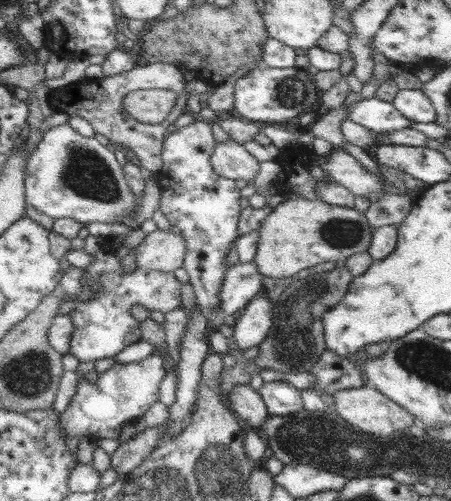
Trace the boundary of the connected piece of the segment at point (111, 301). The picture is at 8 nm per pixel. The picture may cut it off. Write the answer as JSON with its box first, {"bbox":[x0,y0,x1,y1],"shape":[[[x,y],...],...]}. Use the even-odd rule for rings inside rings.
{"bbox":[68,248,182,365],"shape":[[[99,248],[96,254],[93,254],[93,261],[84,270],[86,277],[83,277],[83,283],[87,291],[77,300],[75,309],[68,314],[71,316],[71,320],[73,320],[73,326],[75,326],[75,331],[73,331],[71,342],[69,343],[70,354],[71,356],[75,356],[80,362],[86,362],[90,365],[103,358],[115,357],[123,348],[142,339],[140,322],[131,314],[131,308],[135,304],[145,306],[149,311],[157,310],[164,315],[167,312],[173,312],[173,310],[181,307],[182,283],[177,280],[173,272],[161,272],[145,267],[138,267],[132,272],[129,272],[129,270],[123,268],[121,259],[117,258],[116,254],[112,251],[105,252],[101,248]],[[90,282],[101,284],[101,293],[92,294],[87,286]]]}

